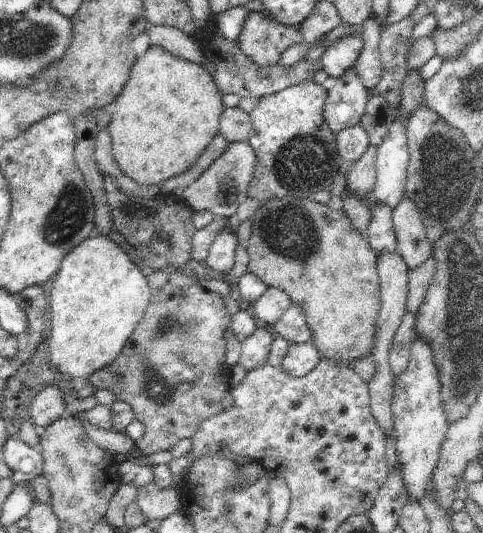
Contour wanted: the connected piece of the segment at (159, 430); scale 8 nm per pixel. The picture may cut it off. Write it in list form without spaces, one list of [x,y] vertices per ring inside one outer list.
[[[149,271],[147,282],[151,296],[144,317],[124,344],[119,357],[97,371],[89,381],[97,390],[111,391],[117,400],[132,406],[135,421],[144,425],[143,437],[134,441],[135,447],[149,456],[172,449],[184,437],[194,437],[203,421],[224,410],[222,400],[232,387],[230,367],[224,363],[227,348],[224,331],[230,325],[231,316],[223,296],[204,289],[196,279],[186,277],[182,271]]]

